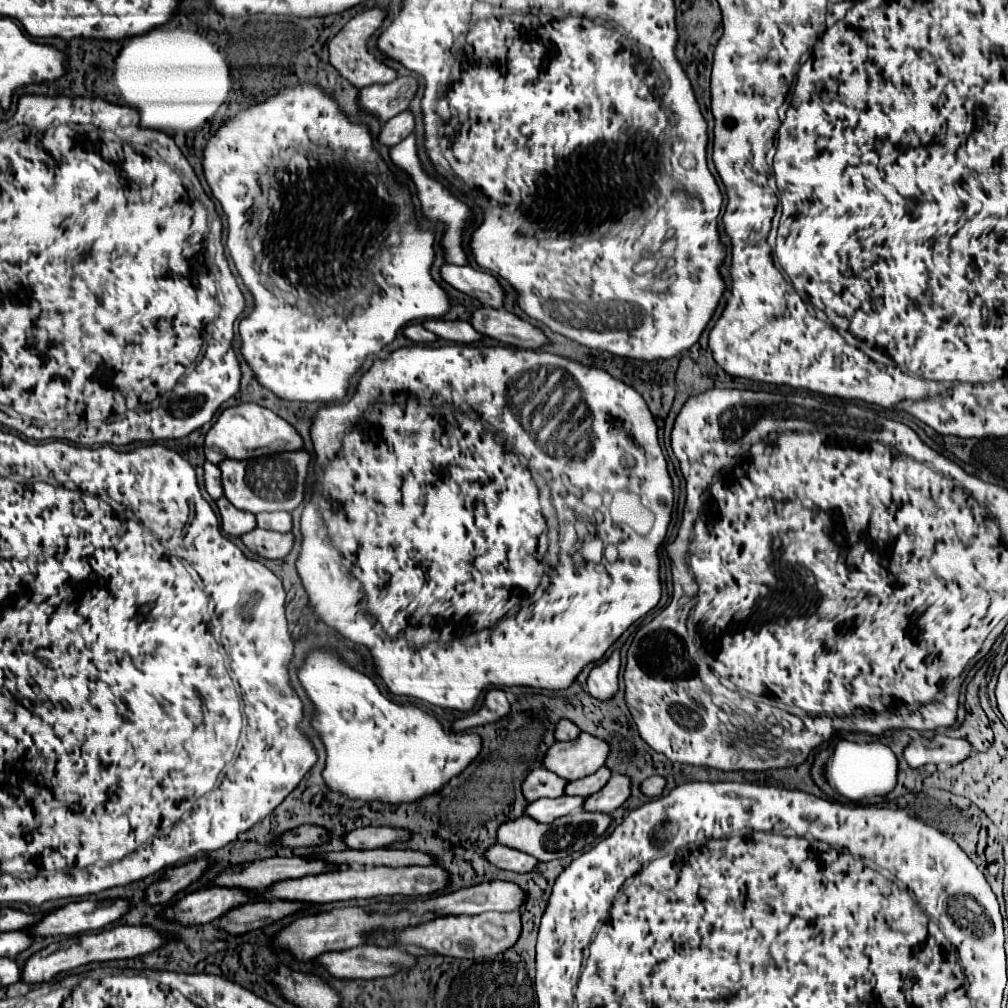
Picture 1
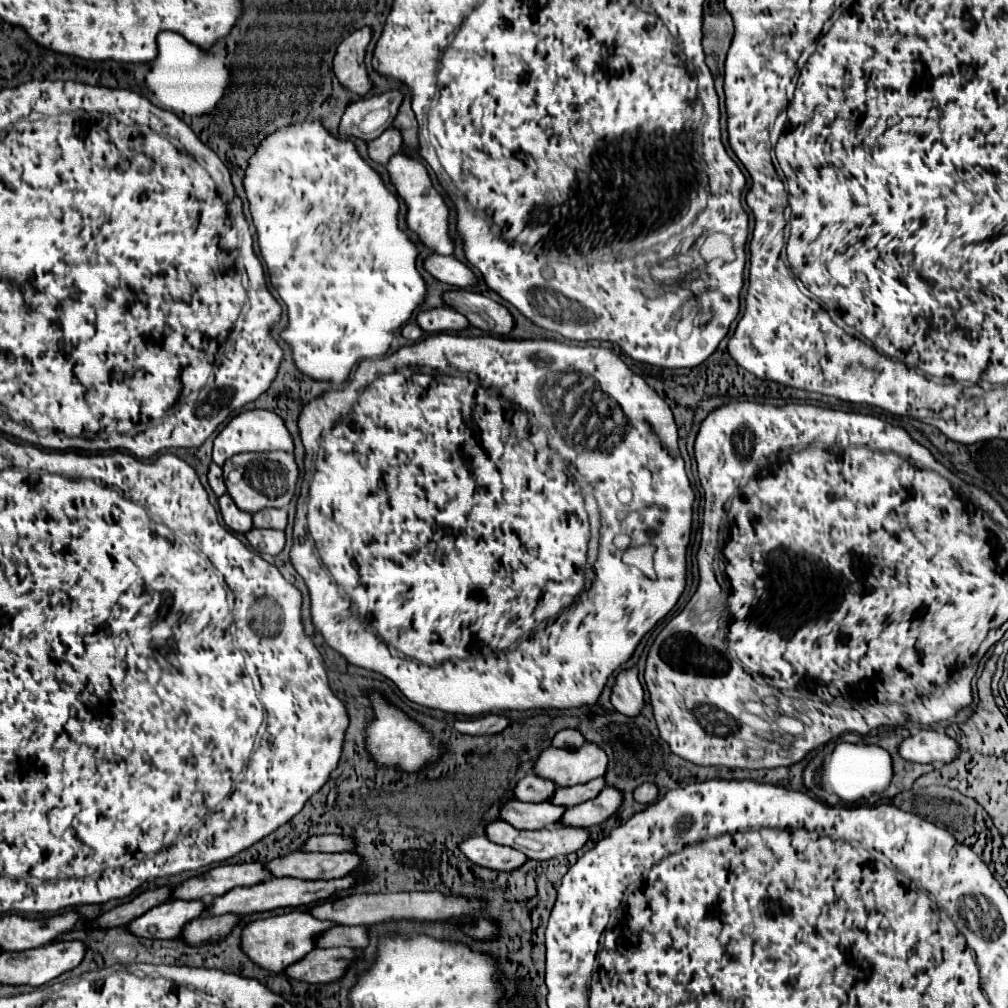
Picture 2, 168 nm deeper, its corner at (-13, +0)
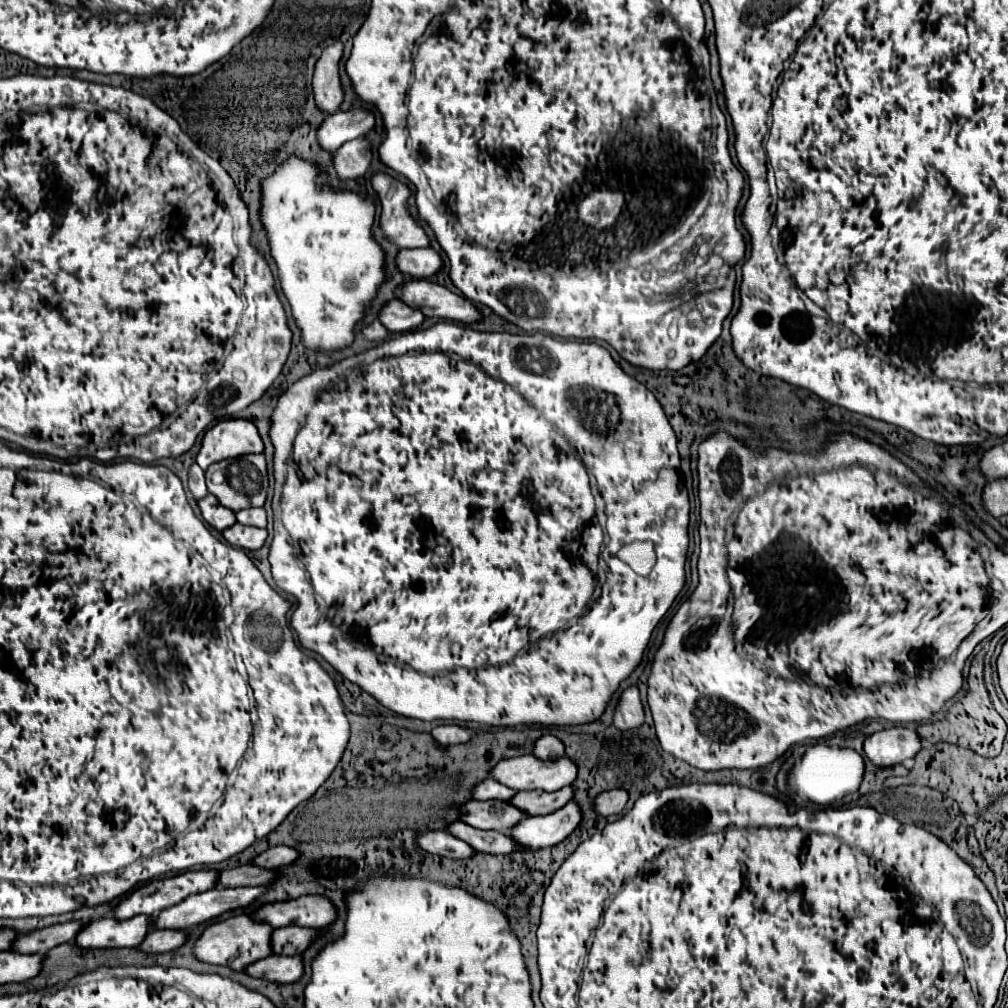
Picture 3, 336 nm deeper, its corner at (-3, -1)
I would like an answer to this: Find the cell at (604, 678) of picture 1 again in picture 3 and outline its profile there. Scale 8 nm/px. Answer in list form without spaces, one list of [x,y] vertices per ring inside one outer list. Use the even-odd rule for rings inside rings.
[[[628,687],[622,691],[620,701],[616,705],[614,711],[614,725],[622,731],[632,729],[632,727],[640,727],[644,723],[644,709],[640,703],[640,695],[638,695],[638,687]]]

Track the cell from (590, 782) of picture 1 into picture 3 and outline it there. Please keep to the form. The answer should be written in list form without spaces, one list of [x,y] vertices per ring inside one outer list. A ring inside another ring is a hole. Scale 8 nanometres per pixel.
[[[562,787],[558,791],[518,791],[512,797],[512,805],[522,809],[526,815],[546,815],[562,809],[568,801],[574,799],[574,787]]]

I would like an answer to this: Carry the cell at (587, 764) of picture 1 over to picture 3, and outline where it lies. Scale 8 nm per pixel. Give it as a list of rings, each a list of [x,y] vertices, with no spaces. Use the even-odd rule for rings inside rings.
[[[524,755],[514,759],[504,759],[492,769],[492,777],[506,787],[516,791],[542,789],[558,791],[574,783],[576,767],[570,759],[538,759],[536,755]]]

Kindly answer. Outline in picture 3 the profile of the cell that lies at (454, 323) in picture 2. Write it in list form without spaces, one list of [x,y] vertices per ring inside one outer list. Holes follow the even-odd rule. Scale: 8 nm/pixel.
[[[394,299],[380,311],[380,321],[392,333],[406,333],[418,329],[424,323],[424,315],[414,307]]]

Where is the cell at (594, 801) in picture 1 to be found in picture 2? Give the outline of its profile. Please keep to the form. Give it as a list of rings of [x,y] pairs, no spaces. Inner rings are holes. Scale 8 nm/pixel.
[[[606,788],[596,798],[582,802],[580,806],[568,808],[564,816],[558,820],[558,824],[572,828],[592,828],[608,820],[618,810],[620,802],[622,802],[622,794],[618,790]]]

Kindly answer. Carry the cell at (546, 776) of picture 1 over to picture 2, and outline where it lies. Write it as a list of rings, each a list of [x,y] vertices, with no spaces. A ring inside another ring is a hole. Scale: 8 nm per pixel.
[[[528,774],[516,784],[514,798],[522,800],[522,802],[542,802],[542,800],[548,800],[550,794],[554,794],[554,790],[556,790],[554,782],[548,782],[548,780],[536,778],[534,774]]]

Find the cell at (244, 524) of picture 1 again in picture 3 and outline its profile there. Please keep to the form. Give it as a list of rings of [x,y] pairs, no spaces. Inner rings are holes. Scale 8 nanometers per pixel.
[[[206,495],[204,499],[200,499],[200,501],[198,501],[198,507],[200,507],[200,511],[202,511],[202,517],[204,517],[214,529],[218,529],[218,531],[224,531],[224,529],[228,529],[230,525],[236,523],[236,515],[234,515],[230,509],[222,507],[222,505],[218,503],[218,499],[214,499],[214,495]]]

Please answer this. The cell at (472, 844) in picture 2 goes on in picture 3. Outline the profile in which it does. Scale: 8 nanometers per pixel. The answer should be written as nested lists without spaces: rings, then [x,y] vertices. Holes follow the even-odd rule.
[[[428,831],[418,837],[418,845],[432,855],[450,859],[470,859],[472,855],[476,855],[476,851],[466,841],[448,835],[448,831]]]

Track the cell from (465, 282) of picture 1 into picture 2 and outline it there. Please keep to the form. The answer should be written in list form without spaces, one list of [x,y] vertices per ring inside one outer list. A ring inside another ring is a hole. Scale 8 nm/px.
[[[430,254],[424,260],[424,270],[432,274],[436,280],[446,282],[456,288],[468,288],[476,284],[476,276],[472,270],[468,270],[460,260],[454,256],[440,256],[440,254]]]

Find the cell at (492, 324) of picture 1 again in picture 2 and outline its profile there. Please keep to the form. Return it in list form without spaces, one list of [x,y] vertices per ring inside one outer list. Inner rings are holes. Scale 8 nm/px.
[[[452,290],[442,294],[442,302],[460,312],[462,316],[466,316],[472,326],[484,332],[488,330],[492,334],[506,336],[512,330],[514,320],[510,312],[492,298],[468,290]]]

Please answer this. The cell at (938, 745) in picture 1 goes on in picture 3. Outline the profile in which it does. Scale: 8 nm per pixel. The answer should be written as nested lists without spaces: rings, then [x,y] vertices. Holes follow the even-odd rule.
[[[890,727],[878,733],[872,733],[864,741],[866,757],[878,767],[892,767],[906,759],[916,757],[922,749],[922,739],[916,729],[908,727]]]

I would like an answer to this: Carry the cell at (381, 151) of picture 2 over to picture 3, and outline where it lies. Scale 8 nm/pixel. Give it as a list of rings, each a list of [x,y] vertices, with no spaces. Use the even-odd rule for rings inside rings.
[[[366,139],[348,141],[334,153],[334,171],[338,179],[362,177],[372,163],[372,143]]]

